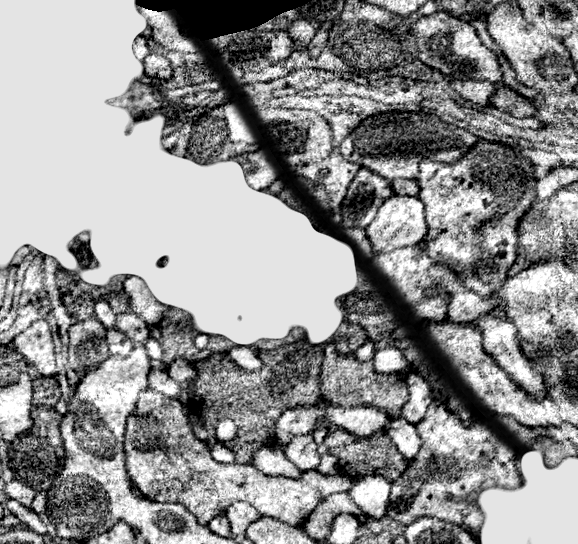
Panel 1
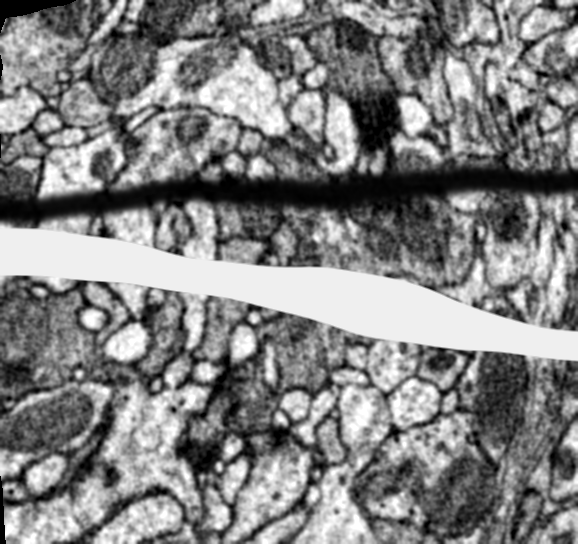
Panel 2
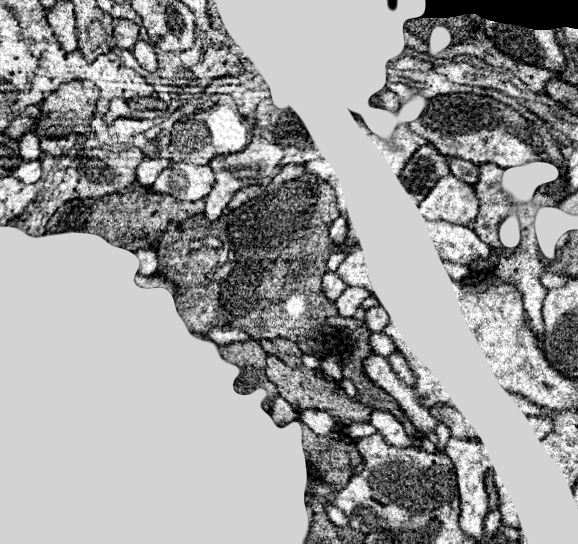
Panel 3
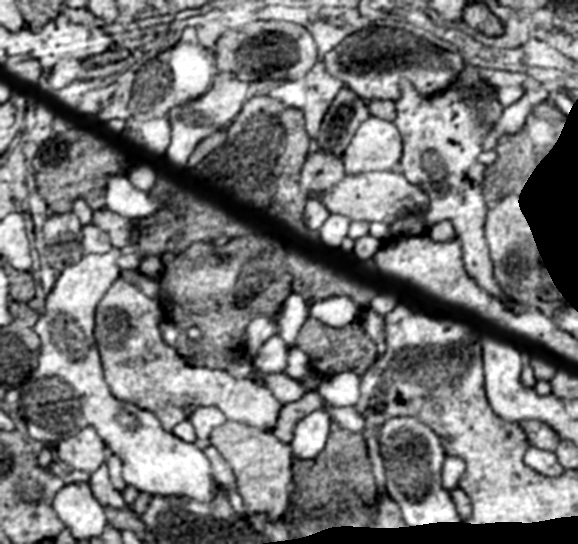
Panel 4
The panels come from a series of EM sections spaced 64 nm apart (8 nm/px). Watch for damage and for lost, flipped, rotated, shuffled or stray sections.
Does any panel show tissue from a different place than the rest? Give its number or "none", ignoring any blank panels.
none

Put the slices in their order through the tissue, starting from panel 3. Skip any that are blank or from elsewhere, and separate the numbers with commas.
3, 4, 1, 2

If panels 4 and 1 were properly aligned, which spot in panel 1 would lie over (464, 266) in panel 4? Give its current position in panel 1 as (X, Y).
(485, 343)

